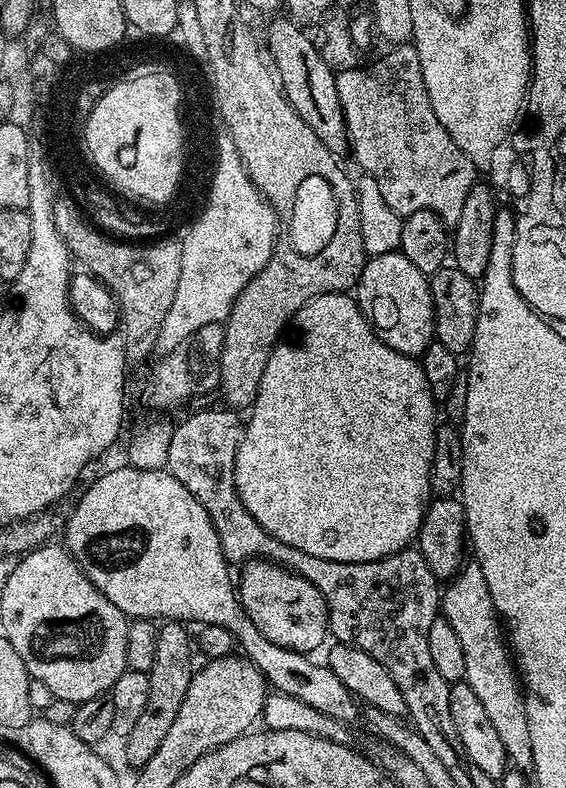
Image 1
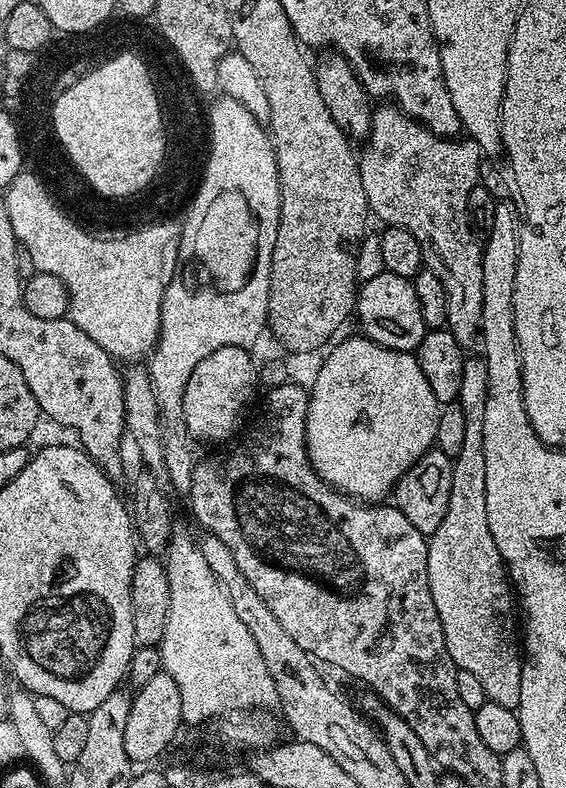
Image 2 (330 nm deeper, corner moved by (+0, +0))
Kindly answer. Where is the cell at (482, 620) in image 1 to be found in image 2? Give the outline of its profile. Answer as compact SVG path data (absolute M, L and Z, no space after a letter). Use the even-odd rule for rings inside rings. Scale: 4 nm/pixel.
M465 355L458 403L466 420L466 432L462 448L452 461L450 506L446 506L446 518L442 518L442 526L438 526L438 530L427 537L426 574L430 598L434 598L434 610L438 610L438 618L442 622L446 650L457 669L475 674L489 700L498 702L498 706L519 709L524 660L522 640L518 635L518 604L514 599L514 589L508 579L508 569L504 567L502 554L498 554L498 546L494 546L494 534L490 534L490 518L486 514L486 452L482 446L482 422L486 422L486 398L489 390L490 370L486 370L483 355Z

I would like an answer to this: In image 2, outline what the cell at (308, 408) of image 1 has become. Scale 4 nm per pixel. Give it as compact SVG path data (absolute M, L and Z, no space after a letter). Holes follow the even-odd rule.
M355 334L348 336L341 344L336 345L332 353L328 352L324 357L318 378L308 393L308 413L306 414L306 446L308 447L308 461L312 463L312 468L320 478L328 483L331 488L338 492L343 492L346 496L351 496L354 500L361 502L380 502L384 496L393 491L396 483L418 462L418 458L425 456L427 452L433 451L438 434L438 420L441 412L441 404L438 398L434 398L434 390L430 390L430 382L426 382L426 374L422 374L422 366L418 366L415 355L411 352L395 352L378 342L374 342L369 336Z

